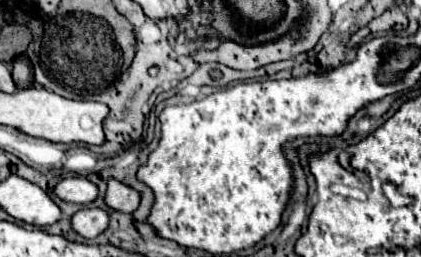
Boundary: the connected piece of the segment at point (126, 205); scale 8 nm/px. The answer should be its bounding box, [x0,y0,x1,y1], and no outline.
[105,178,141,212]

